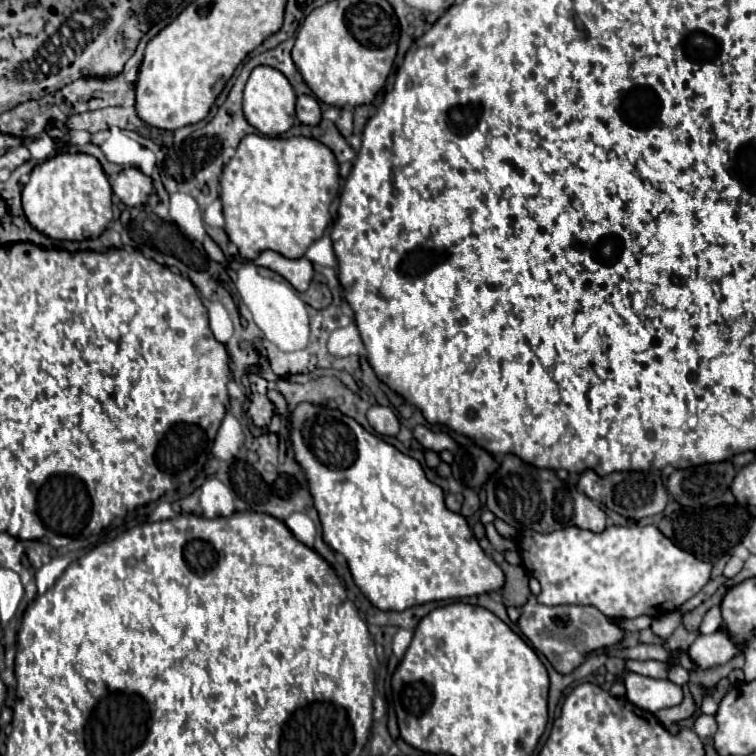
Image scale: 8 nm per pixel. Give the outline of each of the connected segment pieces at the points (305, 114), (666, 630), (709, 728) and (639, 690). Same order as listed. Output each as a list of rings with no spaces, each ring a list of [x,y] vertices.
[[[299,96],[297,98],[297,118],[301,124],[317,126],[321,122],[321,108],[317,98],[313,96]]]
[[[669,612],[663,616],[657,616],[651,624],[651,630],[655,636],[659,636],[661,640],[669,640],[669,636],[673,634],[673,630],[681,624],[681,614],[679,612]]]
[[[699,714],[695,718],[695,732],[699,738],[707,738],[707,736],[713,736],[717,732],[717,722],[713,716],[709,714]]]
[[[631,672],[625,678],[625,690],[627,690],[627,700],[653,714],[657,710],[680,704],[684,696],[682,687],[671,682],[669,678],[655,680],[635,672]]]

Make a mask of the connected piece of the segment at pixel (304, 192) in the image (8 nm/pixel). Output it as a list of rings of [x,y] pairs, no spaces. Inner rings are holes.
[[[247,134],[221,174],[219,198],[223,204],[225,232],[245,260],[255,260],[265,250],[279,252],[285,258],[301,258],[311,242],[319,240],[327,228],[327,190],[331,208],[331,202],[339,194],[339,164],[325,144],[305,136],[269,138]]]

